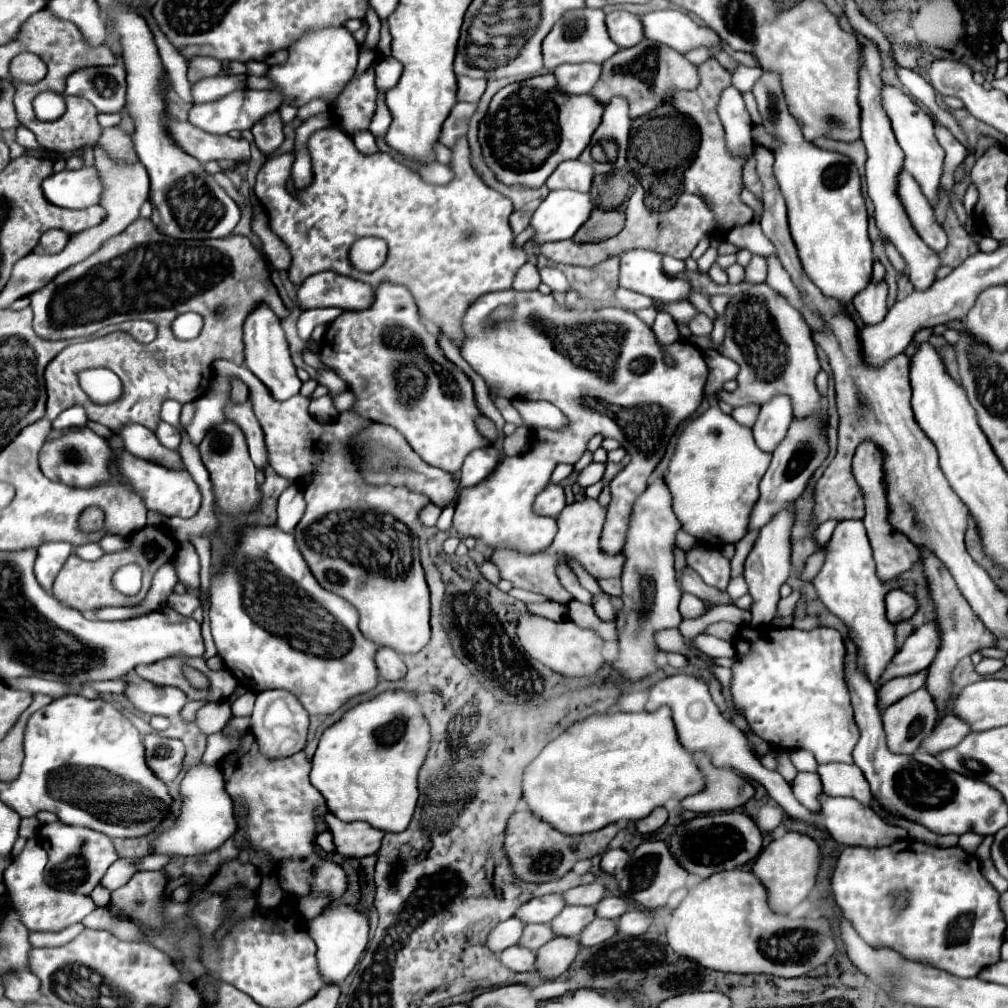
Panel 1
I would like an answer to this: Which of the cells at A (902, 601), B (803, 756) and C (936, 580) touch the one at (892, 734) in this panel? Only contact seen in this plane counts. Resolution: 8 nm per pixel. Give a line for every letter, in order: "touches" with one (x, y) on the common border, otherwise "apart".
A: apart
B: apart
C: touches (933, 700)

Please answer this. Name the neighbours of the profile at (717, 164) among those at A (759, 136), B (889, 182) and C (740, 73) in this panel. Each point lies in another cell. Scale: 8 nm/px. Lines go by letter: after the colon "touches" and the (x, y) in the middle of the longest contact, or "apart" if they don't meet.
A: apart
B: apart
C: touches (730, 78)

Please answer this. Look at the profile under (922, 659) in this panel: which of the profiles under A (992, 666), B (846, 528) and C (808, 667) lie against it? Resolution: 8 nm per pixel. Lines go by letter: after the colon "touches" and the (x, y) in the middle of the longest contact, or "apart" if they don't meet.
A: apart
B: touches (886, 667)
C: apart

